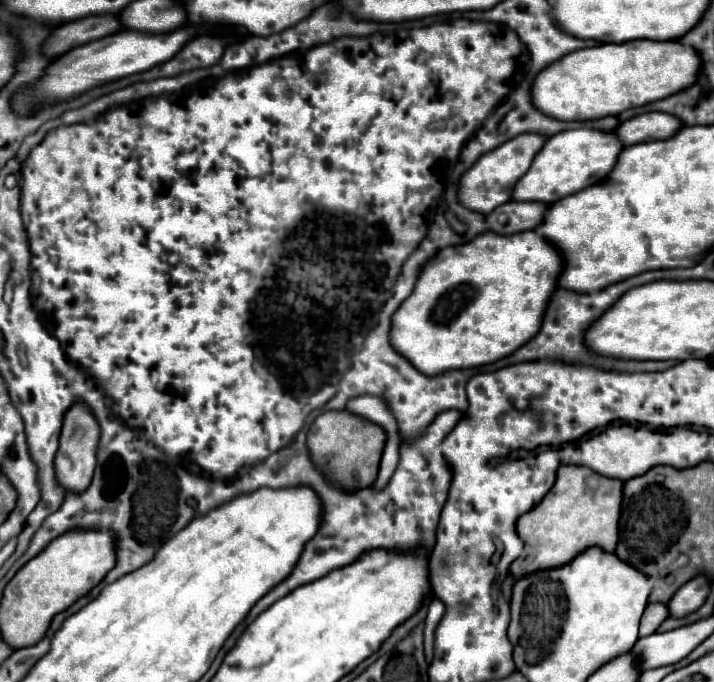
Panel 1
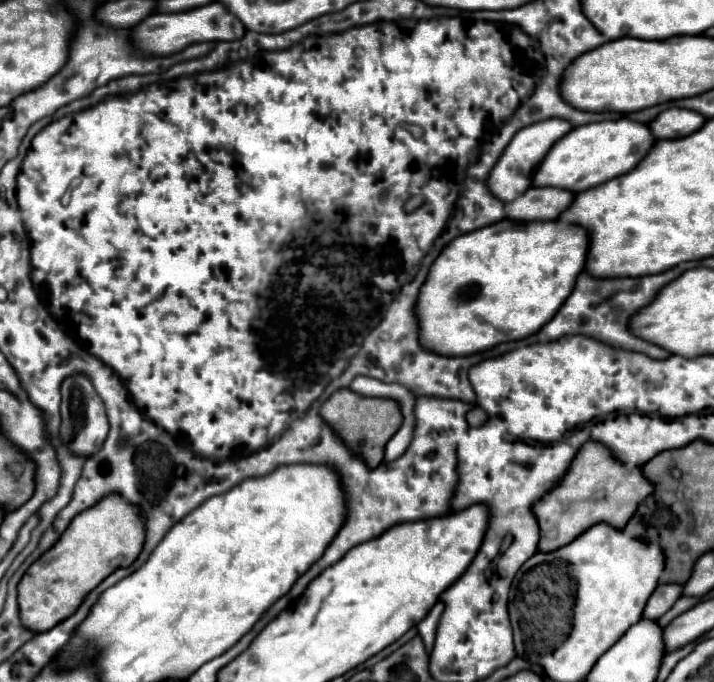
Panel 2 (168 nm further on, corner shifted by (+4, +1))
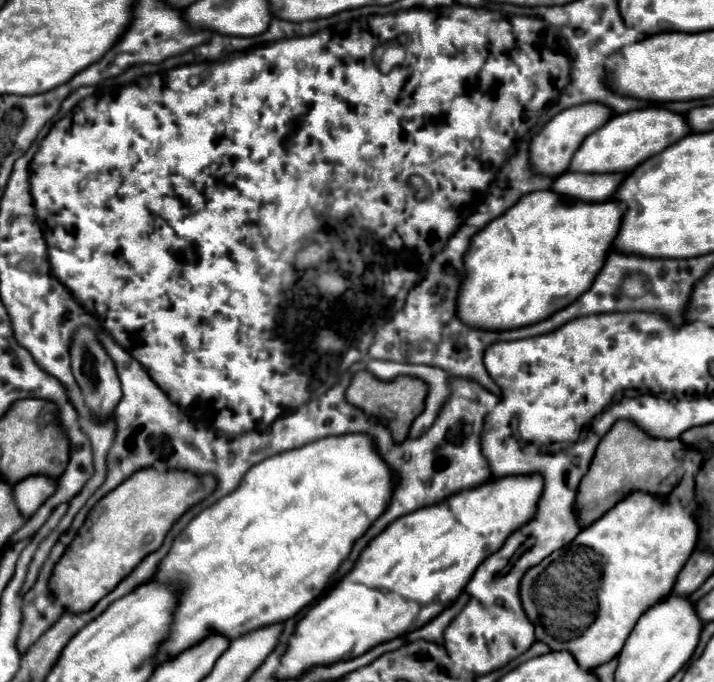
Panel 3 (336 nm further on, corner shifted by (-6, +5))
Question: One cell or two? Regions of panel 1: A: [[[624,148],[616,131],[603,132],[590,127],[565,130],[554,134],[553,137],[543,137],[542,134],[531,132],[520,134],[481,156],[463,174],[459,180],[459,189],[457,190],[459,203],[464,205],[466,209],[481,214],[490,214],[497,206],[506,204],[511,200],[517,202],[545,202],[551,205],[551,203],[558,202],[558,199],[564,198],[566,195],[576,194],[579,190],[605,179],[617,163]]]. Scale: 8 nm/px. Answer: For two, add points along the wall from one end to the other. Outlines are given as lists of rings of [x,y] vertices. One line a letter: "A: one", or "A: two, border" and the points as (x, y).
A: two, border (547, 137), (534, 155), (527, 170), (513, 185), (513, 189), (510, 192), (512, 199)

